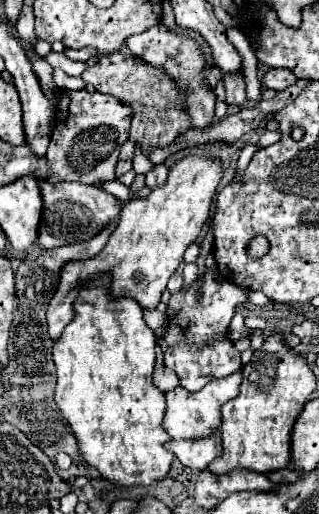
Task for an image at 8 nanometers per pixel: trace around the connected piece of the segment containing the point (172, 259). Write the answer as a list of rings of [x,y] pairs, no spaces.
[[[189,155],[183,157],[181,161],[177,161],[171,169],[169,169],[169,177],[161,187],[151,189],[151,193],[143,199],[131,199],[123,205],[121,209],[121,221],[117,225],[117,229],[111,233],[107,245],[103,247],[103,251],[87,261],[67,261],[61,267],[61,281],[59,287],[49,303],[47,309],[47,325],[49,325],[49,335],[53,339],[57,339],[61,335],[61,331],[65,329],[65,325],[73,319],[73,301],[79,293],[79,289],[83,287],[83,283],[95,275],[95,273],[111,273],[113,281],[111,281],[111,291],[117,297],[133,297],[135,301],[141,303],[143,309],[155,309],[157,303],[161,301],[161,293],[167,287],[169,277],[179,269],[179,265],[183,263],[183,253],[189,247],[189,243],[197,241],[203,225],[209,219],[209,209],[215,197],[215,191],[223,179],[223,161],[219,157],[209,157],[209,155]]]

